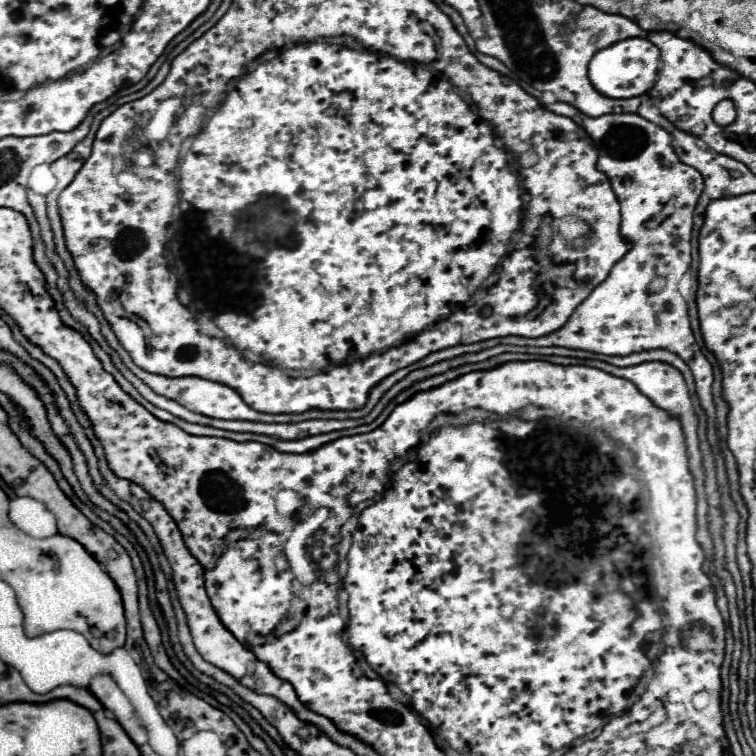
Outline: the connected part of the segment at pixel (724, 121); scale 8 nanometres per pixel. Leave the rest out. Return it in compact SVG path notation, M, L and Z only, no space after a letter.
M722 99L716 107L714 107L714 121L718 125L730 125L736 117L736 109L734 109L734 103L732 99Z

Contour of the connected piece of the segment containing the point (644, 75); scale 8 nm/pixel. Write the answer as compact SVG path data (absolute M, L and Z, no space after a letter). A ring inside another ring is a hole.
M630 37L596 51L588 63L588 79L602 95L614 99L628 99L628 97L644 95L654 87L658 67L660 67L658 47L648 39Z

